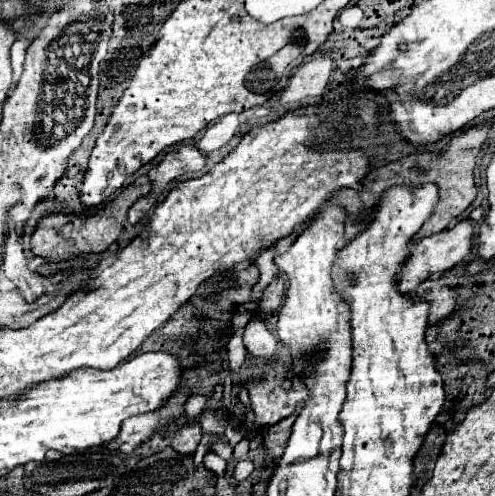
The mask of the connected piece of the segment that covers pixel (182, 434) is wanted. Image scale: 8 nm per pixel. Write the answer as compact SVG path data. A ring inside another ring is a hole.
M195 421L195 423L187 423L179 431L175 431L171 447L181 455L195 455L199 441L201 441L201 425Z

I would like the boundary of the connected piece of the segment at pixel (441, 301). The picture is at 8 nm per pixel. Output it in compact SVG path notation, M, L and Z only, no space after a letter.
M427 279L415 291L415 299L427 299L431 303L431 309L429 309L429 327L431 327L431 325L441 323L443 319L447 319L453 313L457 289L441 287L435 279Z

